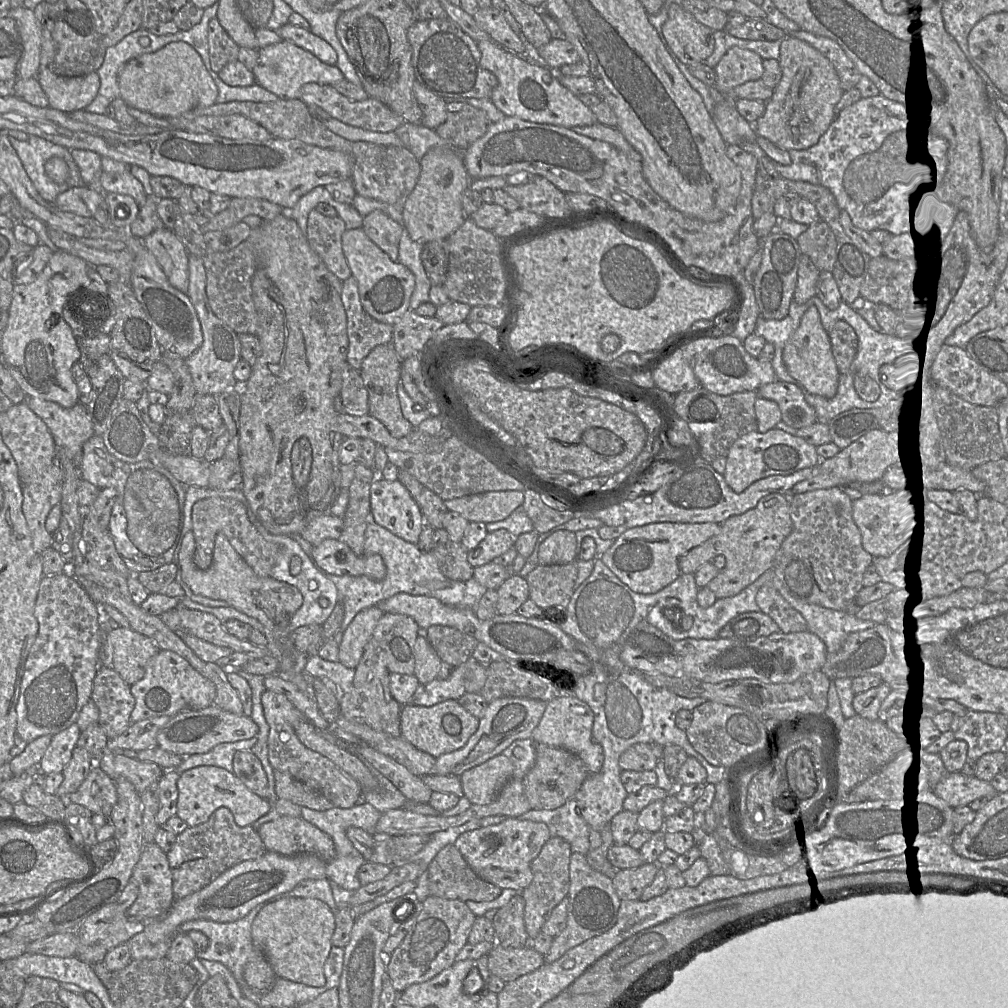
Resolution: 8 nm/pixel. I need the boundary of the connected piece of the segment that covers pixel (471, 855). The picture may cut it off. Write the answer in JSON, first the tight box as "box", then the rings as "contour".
{"box":[454,817,550,892],"contour":[[[507,817],[499,824],[461,834],[454,844],[479,877],[501,889],[522,892],[533,880],[532,861],[550,838],[549,827],[543,822]]]}

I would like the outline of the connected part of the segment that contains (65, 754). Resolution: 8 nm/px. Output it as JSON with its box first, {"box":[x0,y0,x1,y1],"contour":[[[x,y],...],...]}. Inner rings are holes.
{"box":[39,723,80,775],"contour":[[[74,723],[67,729],[52,736],[51,742],[39,763],[39,771],[45,775],[62,773],[71,760],[80,733],[79,726]]]}

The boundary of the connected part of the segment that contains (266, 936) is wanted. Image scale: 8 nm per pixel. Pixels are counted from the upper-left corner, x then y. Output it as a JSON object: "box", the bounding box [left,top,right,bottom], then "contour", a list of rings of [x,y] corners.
{"box":[251,897,335,986],"contour":[[[285,897],[265,905],[251,928],[254,944],[266,957],[277,977],[308,986],[326,983],[324,964],[330,954],[335,930],[335,911],[319,899]]]}

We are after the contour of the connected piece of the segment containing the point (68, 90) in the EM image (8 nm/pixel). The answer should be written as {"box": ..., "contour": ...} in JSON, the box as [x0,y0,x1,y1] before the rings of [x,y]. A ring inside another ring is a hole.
{"box":[36,67,100,113],"contour":[[[45,67],[39,70],[36,78],[48,98],[48,107],[66,113],[85,109],[95,99],[100,88],[97,72],[64,77]]]}

